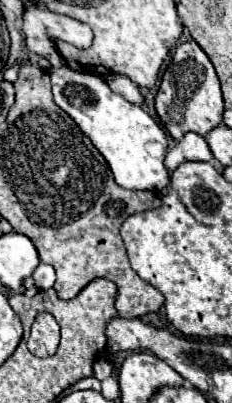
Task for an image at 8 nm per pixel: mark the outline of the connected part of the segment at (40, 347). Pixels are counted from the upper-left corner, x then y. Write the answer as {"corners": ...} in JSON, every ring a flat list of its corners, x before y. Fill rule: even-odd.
{"corners":[[39,312,33,326,31,326,31,336,27,342,31,354,39,358,53,356,57,346,59,346,59,324,49,312]]}

